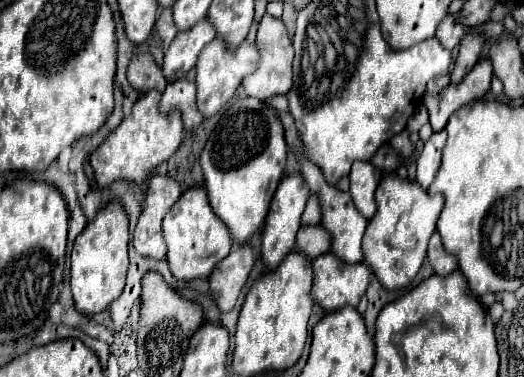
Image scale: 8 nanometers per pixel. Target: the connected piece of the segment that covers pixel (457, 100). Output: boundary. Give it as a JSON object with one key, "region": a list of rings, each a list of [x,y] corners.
{"region":[[[481,59],[461,83],[453,85],[449,83],[447,87],[441,89],[439,101],[437,101],[437,111],[429,113],[429,123],[433,131],[441,131],[447,125],[447,119],[465,103],[471,103],[479,97],[483,97],[489,91],[493,77],[493,69],[489,59]]]}

